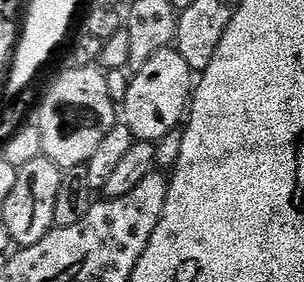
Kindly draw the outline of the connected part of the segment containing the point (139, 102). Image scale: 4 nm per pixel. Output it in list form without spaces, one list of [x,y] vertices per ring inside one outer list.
[[[167,46],[152,55],[132,74],[133,80],[125,91],[125,104],[119,107],[124,126],[128,127],[137,141],[158,141],[164,135],[172,134],[186,118],[195,86],[195,75],[189,70],[187,61],[183,61],[183,57],[172,46]]]

